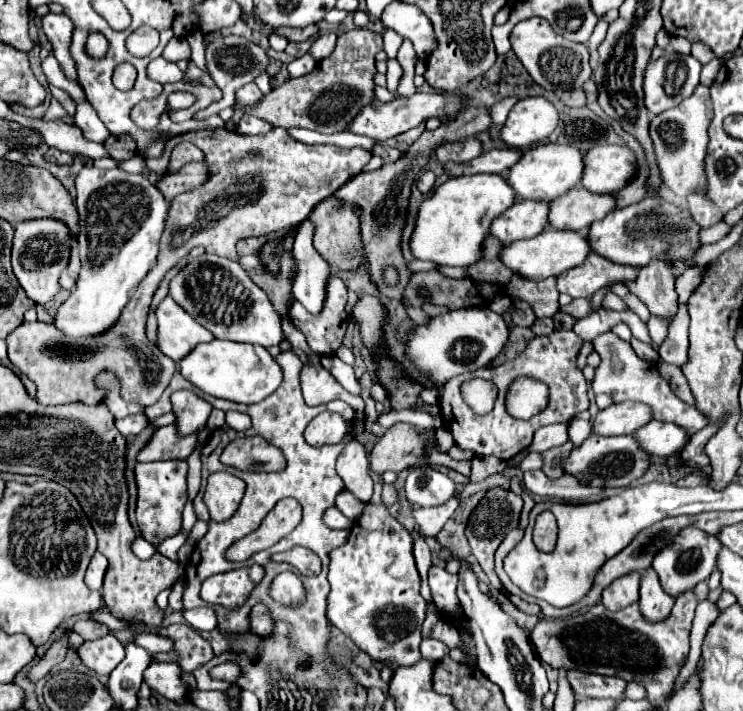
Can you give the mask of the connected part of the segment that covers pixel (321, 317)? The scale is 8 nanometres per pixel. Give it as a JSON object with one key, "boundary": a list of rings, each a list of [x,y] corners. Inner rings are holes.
{"boundary":[[[340,278],[328,280],[328,296],[318,316],[308,314],[299,302],[292,302],[289,315],[295,328],[300,330],[314,354],[334,354],[342,346],[350,316],[346,312],[346,286]]]}

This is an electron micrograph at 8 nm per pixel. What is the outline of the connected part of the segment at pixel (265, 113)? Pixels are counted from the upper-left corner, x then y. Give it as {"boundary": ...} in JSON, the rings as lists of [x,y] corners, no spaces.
{"boundary":[[[366,28],[344,32],[336,40],[334,52],[316,64],[314,72],[292,78],[264,96],[262,104],[248,110],[280,128],[308,128],[324,134],[344,132],[364,104],[372,104],[374,94],[374,56],[382,50],[382,36]]]}

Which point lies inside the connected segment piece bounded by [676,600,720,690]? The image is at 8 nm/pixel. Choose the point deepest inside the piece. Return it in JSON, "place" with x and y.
{"place":[707,612]}

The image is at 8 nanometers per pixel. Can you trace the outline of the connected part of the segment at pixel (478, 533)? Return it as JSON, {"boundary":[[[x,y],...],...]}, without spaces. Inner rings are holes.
{"boundary":[[[490,488],[484,494],[484,498],[480,500],[480,504],[474,508],[474,512],[470,514],[468,524],[466,524],[466,530],[464,530],[464,534],[466,534],[468,542],[470,542],[472,554],[476,556],[476,560],[482,566],[482,570],[486,572],[486,576],[490,578],[490,586],[494,590],[500,590],[502,588],[498,576],[494,574],[494,552],[500,546],[500,542],[504,540],[504,536],[518,526],[520,510],[522,510],[522,498],[518,494],[506,492],[502,488]]]}

